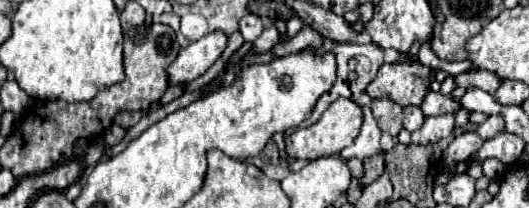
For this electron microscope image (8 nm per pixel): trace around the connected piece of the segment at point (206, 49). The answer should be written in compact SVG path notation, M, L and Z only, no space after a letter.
M215 31L181 49L177 59L167 69L169 85L187 85L193 79L201 77L217 61L225 45L227 37L221 31Z

